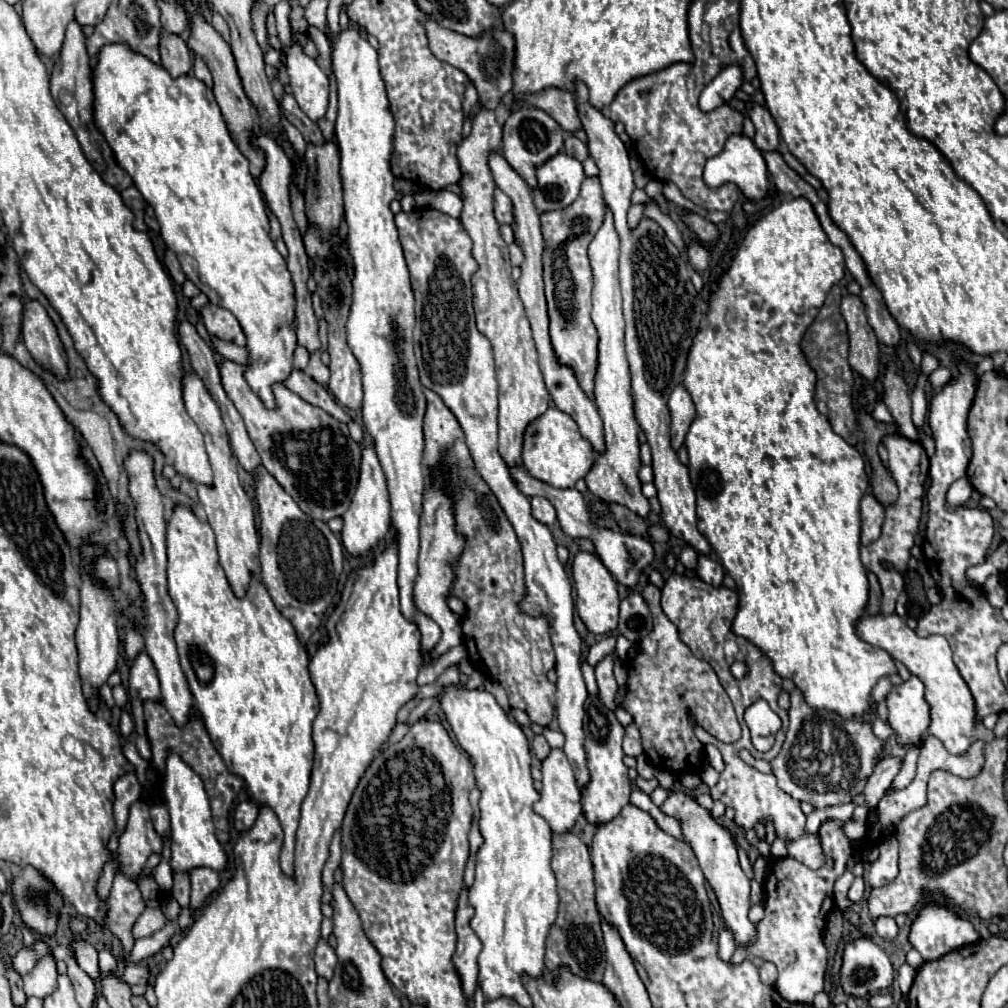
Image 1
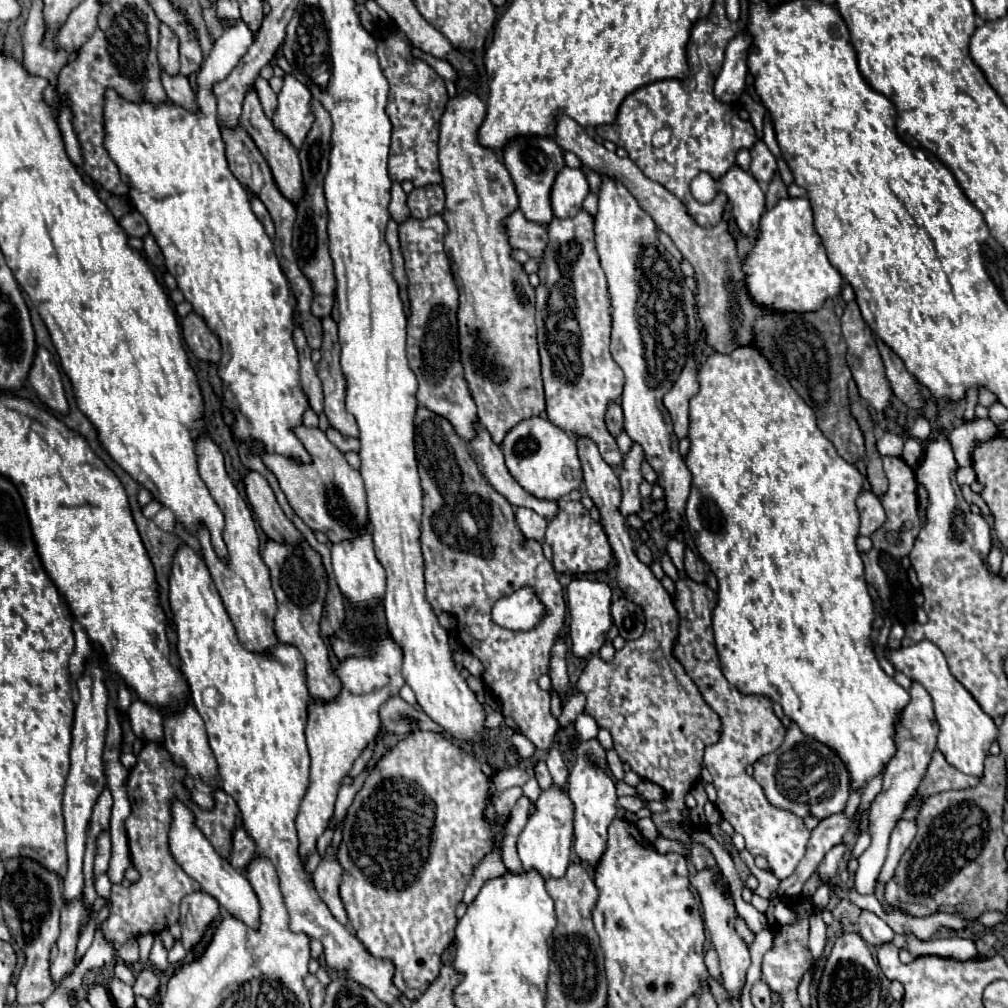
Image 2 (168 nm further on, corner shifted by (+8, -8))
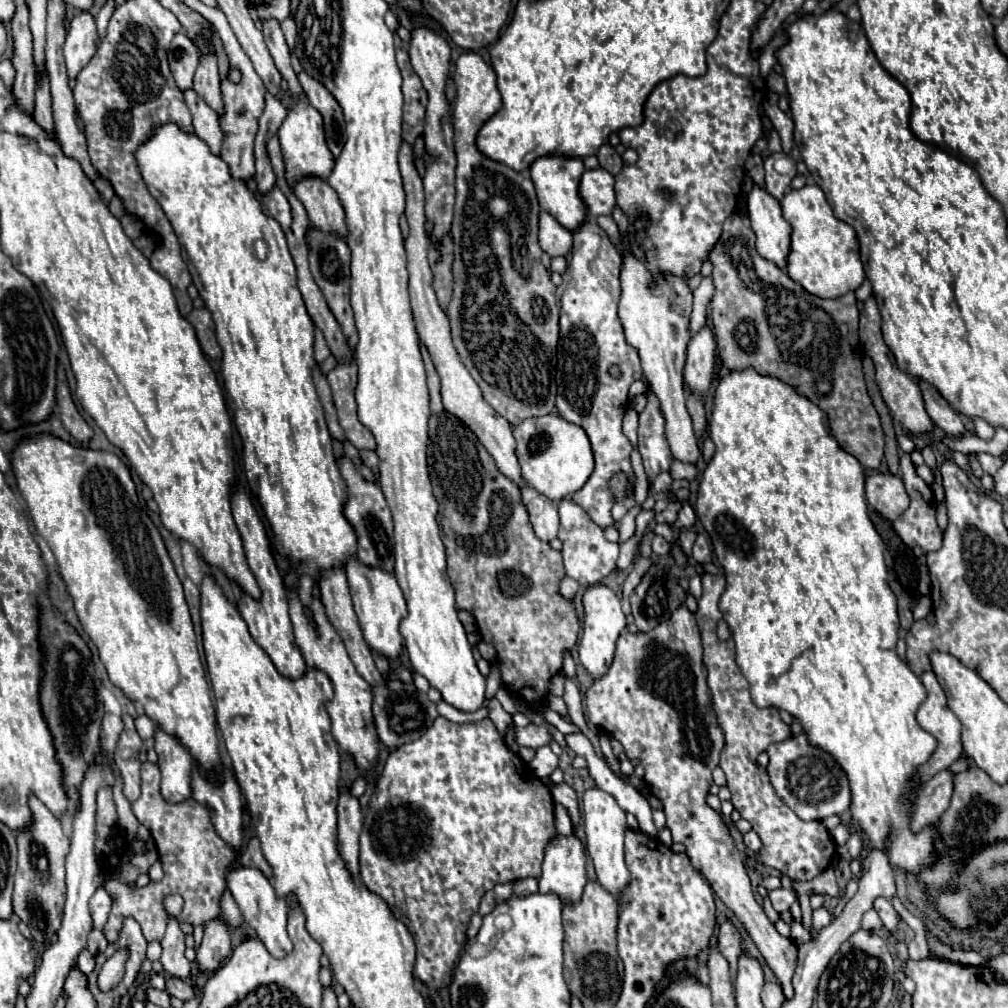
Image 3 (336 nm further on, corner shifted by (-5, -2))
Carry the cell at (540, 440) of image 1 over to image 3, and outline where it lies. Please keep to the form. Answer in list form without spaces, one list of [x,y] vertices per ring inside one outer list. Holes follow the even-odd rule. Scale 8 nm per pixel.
[[[551,413],[543,417],[525,419],[515,427],[513,437],[517,441],[515,455],[521,465],[523,481],[547,499],[559,503],[561,499],[573,495],[587,483],[593,471],[593,451],[587,433],[579,425],[573,425],[563,417]]]

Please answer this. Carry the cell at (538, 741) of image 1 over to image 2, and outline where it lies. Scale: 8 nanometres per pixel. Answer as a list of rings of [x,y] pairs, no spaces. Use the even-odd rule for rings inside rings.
[[[536,761],[534,763],[534,777],[536,777],[540,789],[548,789],[550,783],[552,783],[552,775],[548,773],[548,767],[546,767],[544,761]]]

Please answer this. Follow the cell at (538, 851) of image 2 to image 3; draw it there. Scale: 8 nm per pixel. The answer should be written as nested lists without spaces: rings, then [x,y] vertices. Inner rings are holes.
[[[557,835],[545,849],[543,875],[539,879],[539,893],[555,893],[563,905],[577,903],[587,883],[583,843],[571,835]]]

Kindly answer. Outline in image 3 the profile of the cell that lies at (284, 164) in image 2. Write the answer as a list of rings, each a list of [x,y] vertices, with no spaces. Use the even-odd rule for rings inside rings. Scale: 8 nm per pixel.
[[[317,177],[303,179],[295,187],[295,197],[305,205],[313,227],[319,227],[319,231],[335,231],[341,239],[347,237],[343,205],[327,181]]]

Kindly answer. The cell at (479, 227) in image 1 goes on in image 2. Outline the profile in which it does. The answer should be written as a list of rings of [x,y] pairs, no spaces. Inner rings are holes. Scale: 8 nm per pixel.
[[[462,93],[462,95],[456,95],[454,99],[448,101],[446,105],[446,111],[442,115],[442,121],[440,121],[440,171],[442,171],[442,187],[446,191],[446,211],[444,211],[444,221],[448,225],[448,235],[446,235],[446,241],[444,241],[444,249],[450,257],[450,265],[452,265],[452,275],[458,283],[458,291],[460,291],[460,307],[458,307],[458,337],[460,337],[460,351],[462,351],[462,365],[464,365],[464,373],[466,373],[466,381],[470,385],[470,391],[472,391],[472,397],[478,405],[478,417],[480,417],[480,423],[482,427],[492,435],[492,441],[494,443],[502,443],[506,433],[518,425],[520,421],[524,419],[530,419],[530,417],[536,417],[540,415],[544,409],[546,409],[546,401],[544,401],[544,389],[542,389],[542,375],[540,375],[540,357],[538,357],[538,345],[536,345],[536,323],[534,323],[534,289],[530,287],[528,283],[528,275],[522,271],[522,265],[516,263],[512,257],[510,257],[510,243],[508,243],[508,237],[504,235],[504,231],[500,229],[500,219],[504,219],[506,215],[510,215],[514,209],[518,209],[518,195],[516,195],[516,189],[514,189],[514,183],[510,179],[510,173],[508,169],[504,167],[504,163],[498,159],[498,153],[494,149],[488,149],[484,145],[480,145],[478,141],[478,129],[482,125],[486,117],[486,107],[484,103],[474,95],[474,93]]]

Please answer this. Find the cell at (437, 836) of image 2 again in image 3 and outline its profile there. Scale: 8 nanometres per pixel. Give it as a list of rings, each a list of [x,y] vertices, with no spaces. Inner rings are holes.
[[[437,717],[435,723],[423,733],[421,739],[409,745],[401,745],[395,751],[391,751],[391,755],[385,761],[383,773],[375,785],[375,793],[371,795],[371,801],[365,809],[359,865],[361,865],[361,881],[365,883],[365,887],[377,893],[379,897],[383,897],[393,909],[395,917],[405,923],[409,933],[413,933],[415,945],[417,945],[417,965],[413,971],[415,977],[419,977],[425,985],[433,989],[441,989],[451,983],[453,967],[461,955],[461,949],[467,943],[467,927],[469,927],[471,915],[477,913],[481,897],[499,883],[515,883],[525,877],[539,879],[539,871],[543,863],[543,847],[547,847],[547,839],[551,839],[555,831],[557,831],[555,829],[555,803],[551,799],[549,787],[543,781],[539,781],[533,769],[505,745],[503,737],[499,735],[491,719],[481,719],[475,723],[451,723],[445,717]]]

